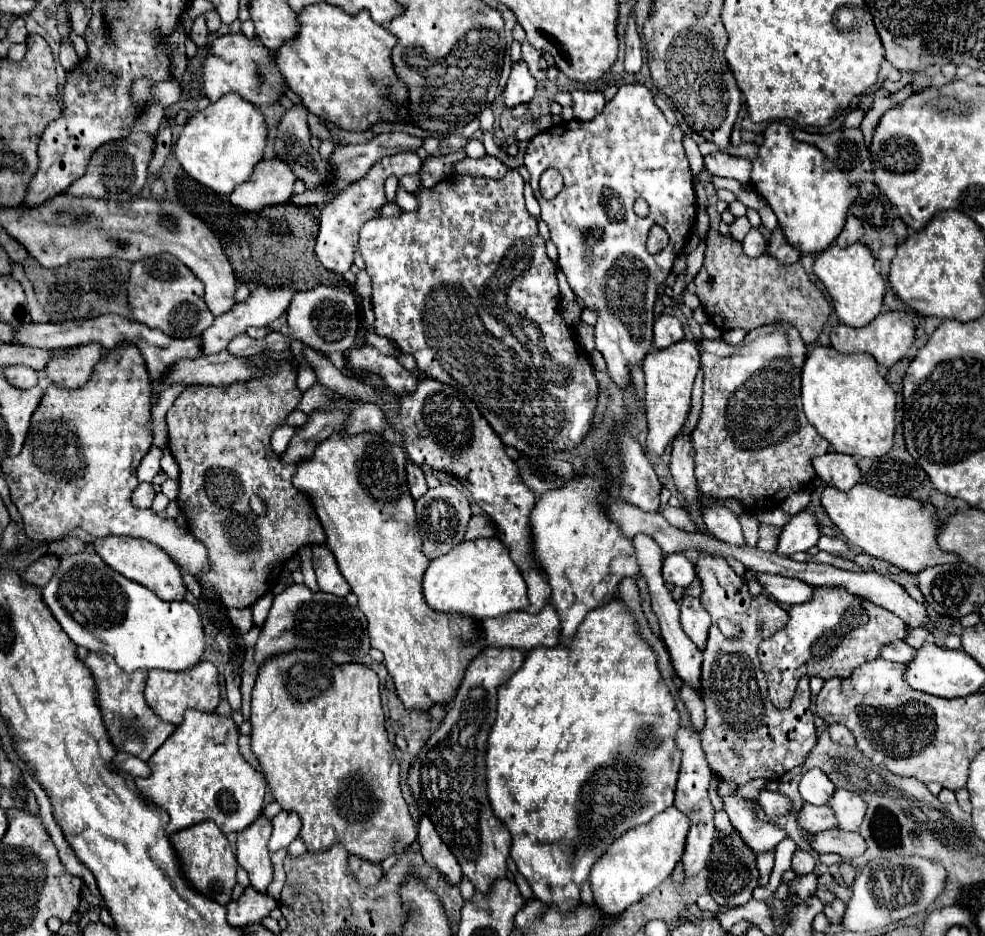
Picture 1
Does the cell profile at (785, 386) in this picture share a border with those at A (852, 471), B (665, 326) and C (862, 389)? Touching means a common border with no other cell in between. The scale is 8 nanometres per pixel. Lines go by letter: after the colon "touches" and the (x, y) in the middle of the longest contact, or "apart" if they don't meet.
A: touches (816, 456)
B: apart
C: touches (802, 407)

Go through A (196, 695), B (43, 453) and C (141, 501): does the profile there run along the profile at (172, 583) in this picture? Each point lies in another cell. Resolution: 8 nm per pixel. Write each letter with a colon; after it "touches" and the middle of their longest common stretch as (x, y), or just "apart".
A: apart
B: touches (145, 540)
C: apart

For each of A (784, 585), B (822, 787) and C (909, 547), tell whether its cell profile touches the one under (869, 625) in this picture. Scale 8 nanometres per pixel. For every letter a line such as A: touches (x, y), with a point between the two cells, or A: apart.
A: touches (806, 600)
B: apart
C: apart

